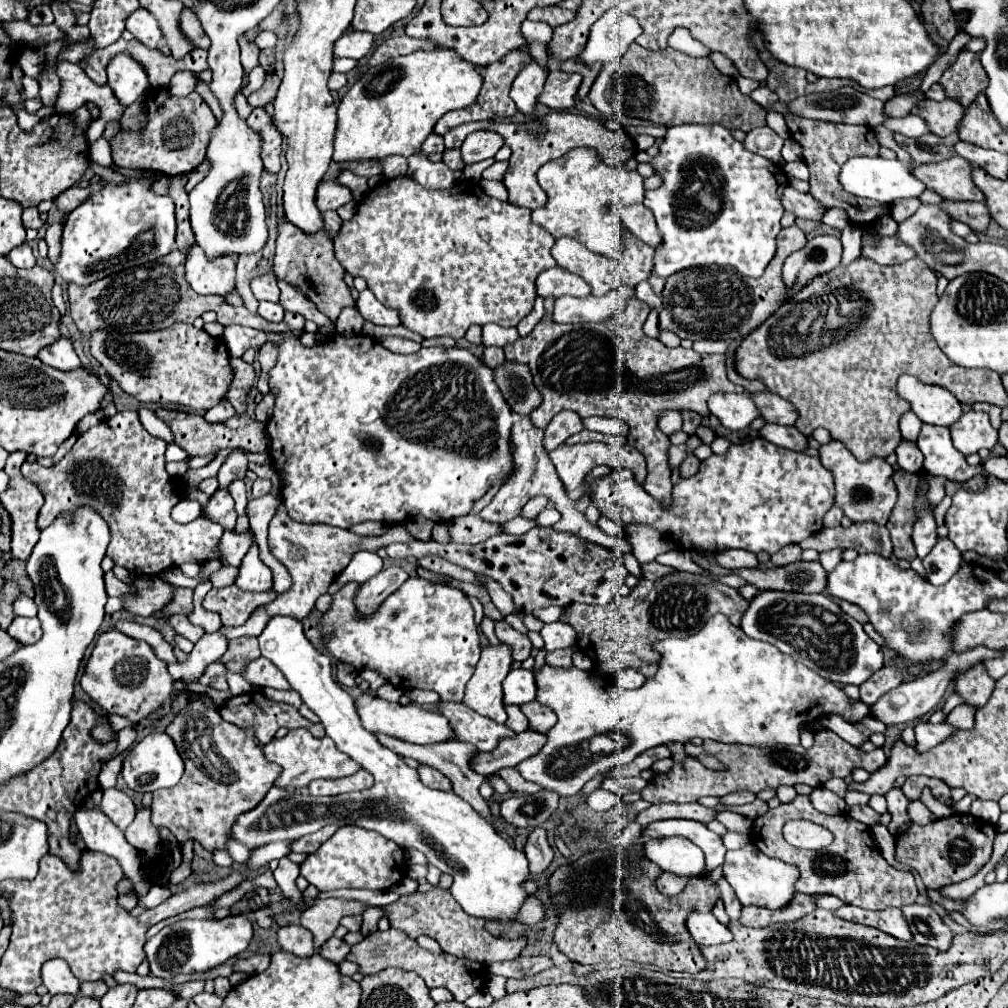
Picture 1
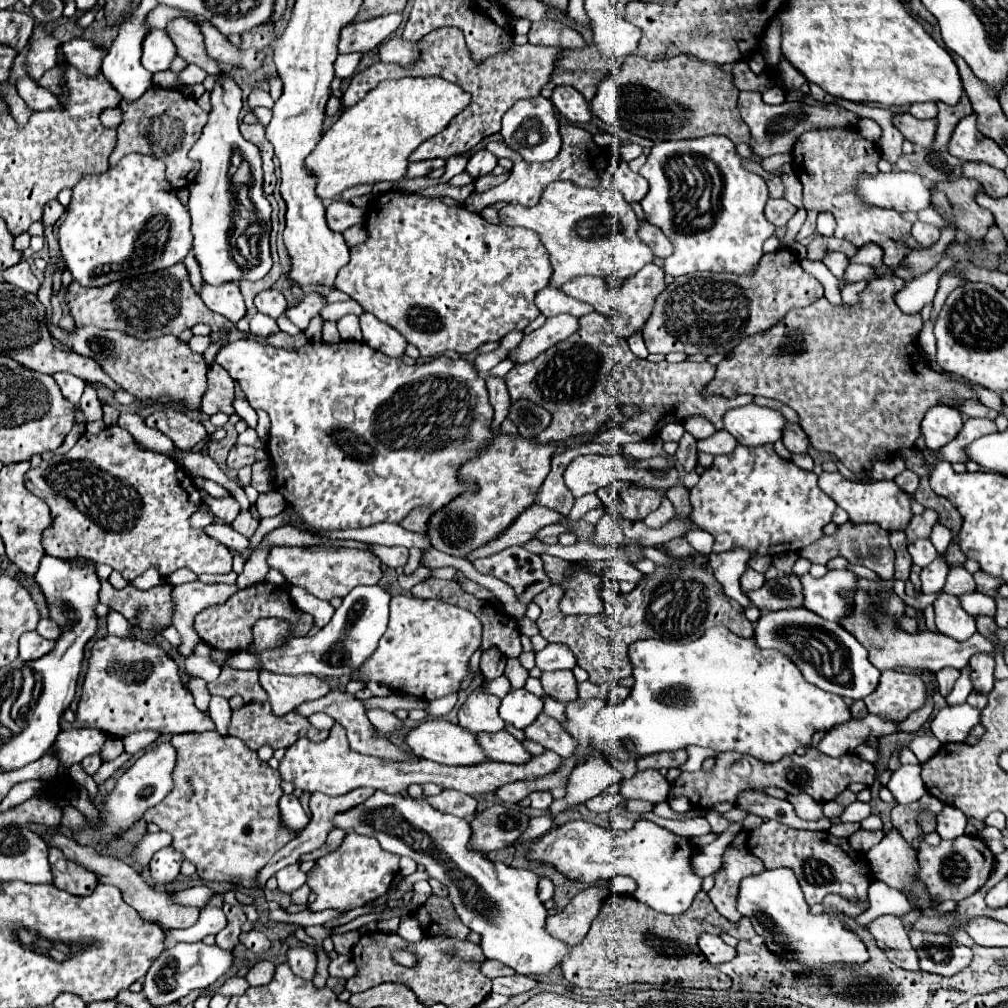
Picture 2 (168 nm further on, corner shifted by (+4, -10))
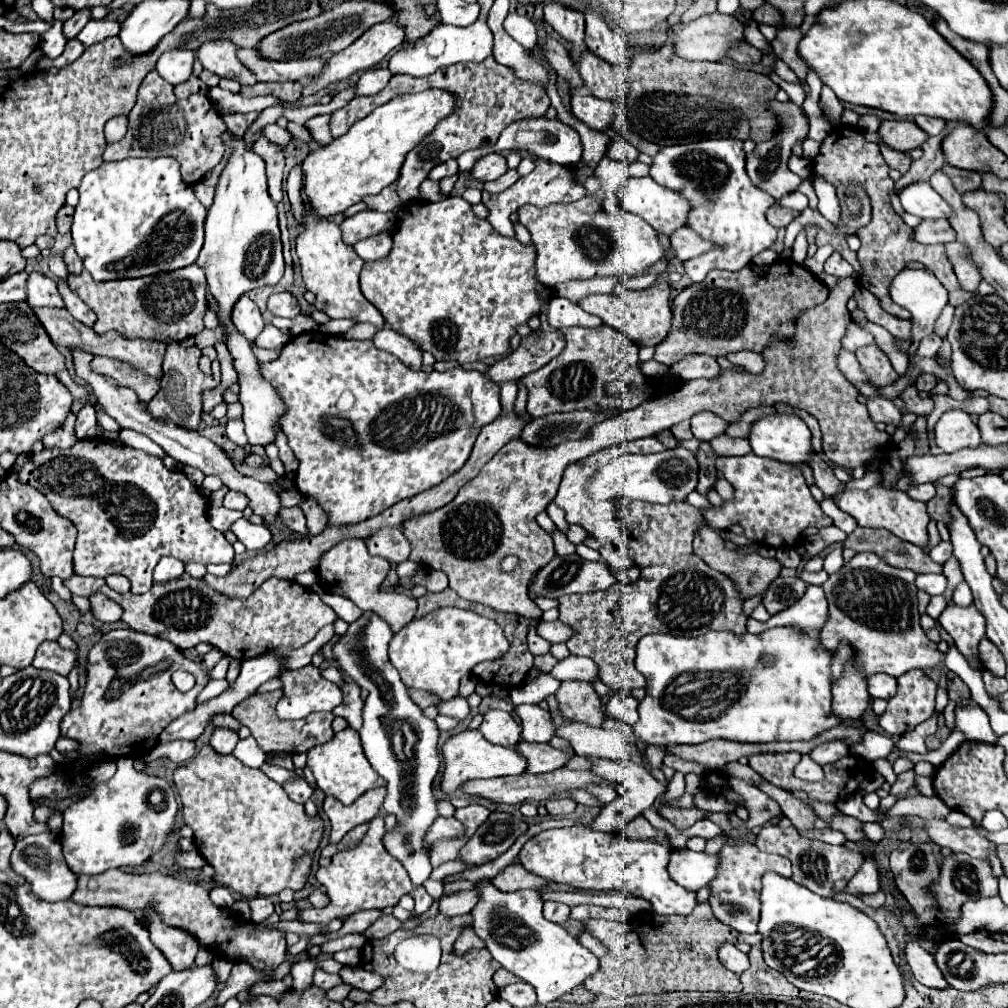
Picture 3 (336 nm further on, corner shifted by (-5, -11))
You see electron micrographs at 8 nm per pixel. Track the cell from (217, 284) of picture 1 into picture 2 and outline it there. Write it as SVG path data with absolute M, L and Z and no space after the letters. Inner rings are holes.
M203 283L203 289L199 295L211 311L227 317L233 323L241 321L247 313L247 307L237 283L223 283L219 287Z

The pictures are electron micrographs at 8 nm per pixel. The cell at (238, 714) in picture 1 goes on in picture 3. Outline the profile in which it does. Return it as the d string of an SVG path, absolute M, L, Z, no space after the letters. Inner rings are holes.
M274 690L274 692L266 692L266 694L254 694L248 700L240 702L234 710L232 716L250 728L252 738L258 742L258 746L262 748L262 752L266 754L274 754L274 752L284 752L284 754L300 754L306 752L308 748L320 744L320 742L328 742L334 736L332 730L332 712L324 712L324 714L310 714L302 720L280 720L274 712L274 704L280 700L282 690Z

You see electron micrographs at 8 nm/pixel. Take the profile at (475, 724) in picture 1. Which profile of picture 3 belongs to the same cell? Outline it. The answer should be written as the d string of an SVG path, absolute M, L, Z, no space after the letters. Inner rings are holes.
M520 740L514 750L526 758L526 772L530 774L546 774L546 772L554 772L556 768L562 768L568 762L568 754L560 752L556 748L552 748L550 744L532 744L526 740Z

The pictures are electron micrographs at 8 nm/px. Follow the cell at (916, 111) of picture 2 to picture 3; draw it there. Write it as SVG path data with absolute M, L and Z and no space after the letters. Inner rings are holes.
M916 116L914 122L916 122L924 132L928 132L930 136L940 134L942 128L944 128L944 124L946 124L942 118L930 118L930 116Z

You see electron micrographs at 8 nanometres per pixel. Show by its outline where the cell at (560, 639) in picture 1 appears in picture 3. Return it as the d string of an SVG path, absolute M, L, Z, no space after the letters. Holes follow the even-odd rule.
M568 656L564 660L558 660L558 664L550 670L550 676L556 680L586 680L592 682L598 678L596 664L590 658L584 656Z

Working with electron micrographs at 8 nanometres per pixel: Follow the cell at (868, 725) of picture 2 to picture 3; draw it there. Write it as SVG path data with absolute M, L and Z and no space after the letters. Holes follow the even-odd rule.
M844 740L824 742L824 744L816 746L816 748L810 752L810 756L812 756L820 766L832 764L832 762L836 762L836 760L848 756L848 754L850 754L850 748L848 748L848 744L846 744Z

